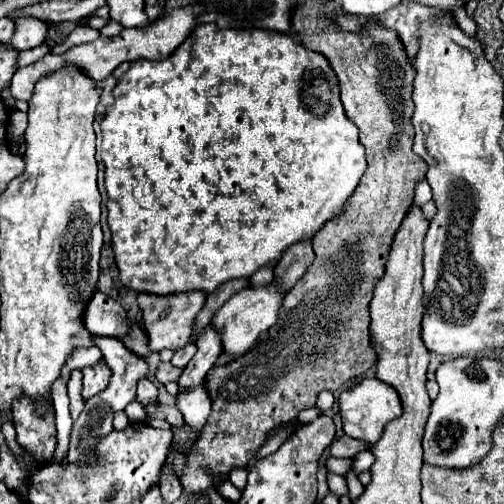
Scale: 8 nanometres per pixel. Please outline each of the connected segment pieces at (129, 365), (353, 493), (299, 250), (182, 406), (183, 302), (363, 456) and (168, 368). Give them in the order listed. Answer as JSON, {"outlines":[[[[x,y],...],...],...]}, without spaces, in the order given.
{"outlines":[[[[96,336],[94,338],[94,344],[102,350],[104,354],[104,360],[106,364],[110,366],[112,370],[112,378],[110,378],[110,384],[106,390],[102,390],[100,394],[92,396],[86,406],[84,406],[84,412],[80,414],[80,418],[74,422],[74,428],[72,428],[72,438],[70,438],[70,450],[68,450],[68,462],[80,462],[80,458],[86,458],[90,448],[96,444],[96,438],[112,432],[112,418],[114,418],[114,412],[118,410],[124,410],[128,402],[132,402],[136,398],[136,386],[140,382],[140,378],[146,378],[150,374],[150,366],[148,362],[130,352],[122,340],[118,338],[108,338],[108,336]]],[[[350,470],[348,474],[346,474],[346,480],[348,480],[348,494],[350,494],[350,500],[356,500],[356,498],[360,498],[360,494],[364,492],[364,486],[360,484],[360,480],[354,476],[354,472]]],[[[312,240],[298,242],[282,254],[282,258],[274,270],[274,276],[282,282],[284,290],[290,290],[302,278],[302,274],[308,270],[308,266],[312,262],[314,262]]],[[[200,382],[196,390],[186,390],[184,394],[180,392],[176,394],[176,408],[184,414],[184,422],[188,422],[188,426],[192,426],[194,430],[202,430],[210,414],[210,406],[212,402],[204,382]]],[[[192,290],[188,294],[166,294],[166,296],[154,296],[154,294],[138,294],[138,306],[142,310],[144,330],[150,340],[150,350],[160,352],[164,348],[178,350],[192,342],[194,338],[194,322],[198,310],[204,308],[204,292]]],[[[370,450],[360,452],[356,456],[356,460],[354,460],[354,472],[356,472],[356,476],[362,474],[364,470],[368,470],[368,466],[372,466],[372,464],[374,464],[374,454]]],[[[162,362],[162,364],[158,366],[158,370],[156,370],[156,378],[158,378],[162,384],[166,384],[166,382],[170,382],[170,380],[180,378],[180,372],[182,372],[182,370],[184,370],[184,368],[176,370],[176,366],[172,366],[170,362]]]]}

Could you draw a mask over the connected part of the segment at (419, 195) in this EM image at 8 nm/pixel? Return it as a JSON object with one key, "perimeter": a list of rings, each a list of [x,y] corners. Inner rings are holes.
{"perimeter":[[[420,180],[418,184],[416,184],[416,196],[414,196],[414,200],[416,200],[416,204],[418,206],[422,206],[424,202],[428,202],[432,198],[432,190],[430,190],[430,184],[426,182],[426,180]]]}

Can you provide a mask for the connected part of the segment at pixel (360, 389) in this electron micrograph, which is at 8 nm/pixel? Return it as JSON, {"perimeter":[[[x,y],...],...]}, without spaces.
{"perimeter":[[[364,378],[360,384],[356,384],[354,388],[346,388],[340,394],[340,416],[342,416],[344,432],[352,438],[370,442],[370,446],[380,438],[382,428],[400,414],[402,414],[402,406],[396,390],[380,382],[378,378]]]}

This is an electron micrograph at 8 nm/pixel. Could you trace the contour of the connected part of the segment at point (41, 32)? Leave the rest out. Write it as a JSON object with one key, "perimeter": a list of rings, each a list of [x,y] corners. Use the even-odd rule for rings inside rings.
{"perimeter":[[[14,18],[14,24],[16,24],[16,34],[6,44],[14,46],[16,50],[30,50],[44,42],[46,22],[36,18]]]}

